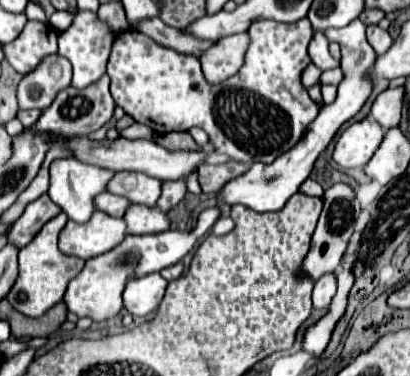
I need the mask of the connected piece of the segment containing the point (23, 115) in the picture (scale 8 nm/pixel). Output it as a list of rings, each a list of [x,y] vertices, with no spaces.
[[[27,109],[27,111],[19,111],[19,115],[17,115],[17,117],[21,119],[23,127],[25,127],[25,129],[29,129],[29,127],[33,127],[33,125],[37,123],[39,115],[41,115],[41,111],[39,111],[39,109]]]

